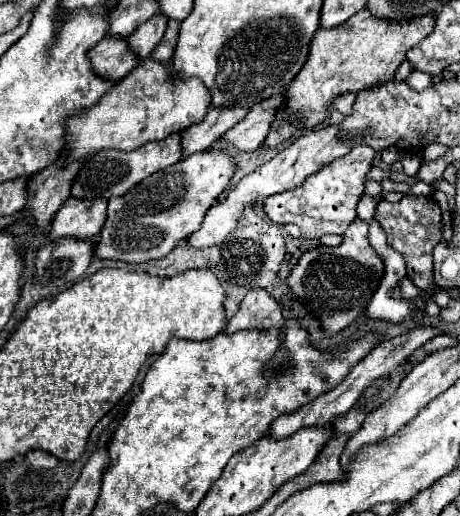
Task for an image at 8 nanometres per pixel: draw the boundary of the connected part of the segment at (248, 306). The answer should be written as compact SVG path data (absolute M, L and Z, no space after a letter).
M252 289L240 303L240 309L236 315L228 321L226 333L236 333L242 329L282 329L284 327L284 317L280 311L280 305L276 299L264 291L264 289Z

